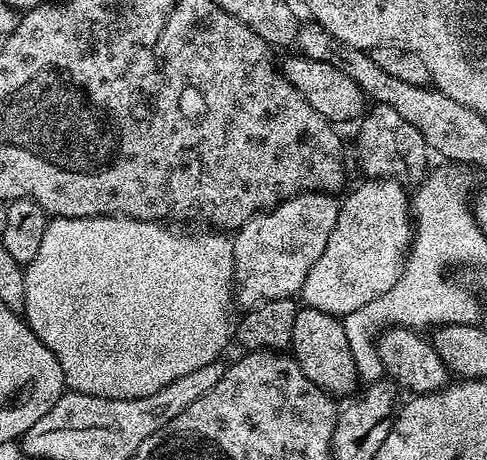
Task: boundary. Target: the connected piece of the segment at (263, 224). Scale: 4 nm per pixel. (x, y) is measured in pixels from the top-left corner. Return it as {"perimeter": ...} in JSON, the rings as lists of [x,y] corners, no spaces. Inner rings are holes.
{"perimeter":[[[307,191],[283,199],[246,221],[232,239],[234,249],[234,299],[244,309],[275,299],[299,296],[306,273],[322,257],[340,214],[339,200],[329,192]]]}

